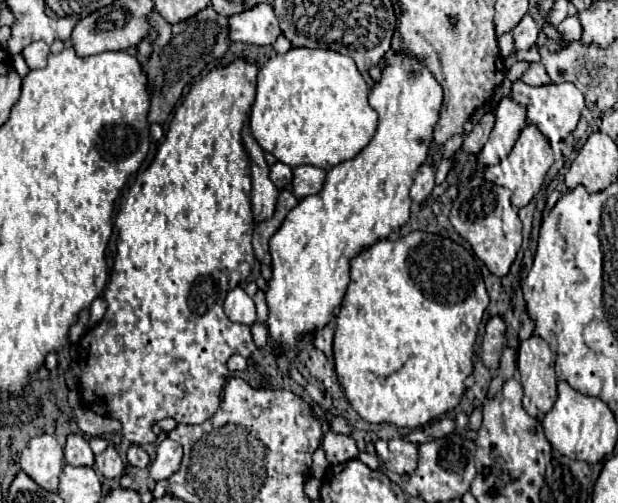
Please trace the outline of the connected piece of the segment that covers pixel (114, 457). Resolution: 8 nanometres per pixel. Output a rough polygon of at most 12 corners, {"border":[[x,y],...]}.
{"border":[[108,449],[96,457],[96,469],[106,479],[118,479],[124,463],[116,449]]}

